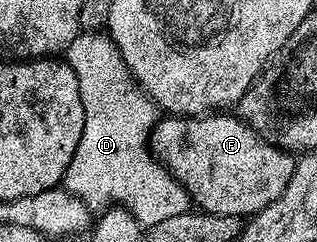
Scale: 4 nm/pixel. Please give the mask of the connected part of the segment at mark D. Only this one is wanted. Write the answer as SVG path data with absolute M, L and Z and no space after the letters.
M100 30L81 31L66 50L66 62L80 79L84 129L78 150L74 150L74 158L70 158L70 166L62 181L64 191L77 196L89 210L107 210L113 206L125 208L142 226L151 226L189 211L189 189L177 182L152 155L152 129L158 123L156 103L140 89L111 36Z

